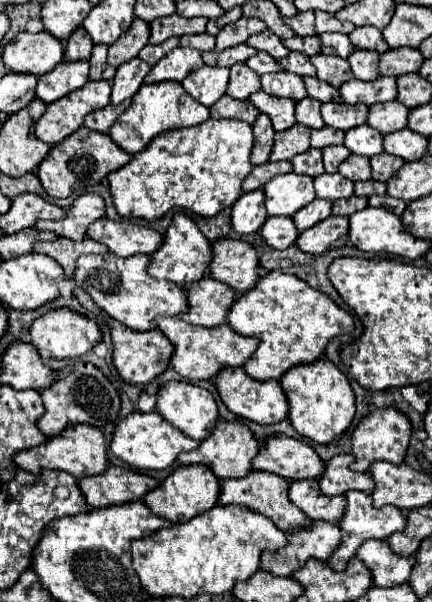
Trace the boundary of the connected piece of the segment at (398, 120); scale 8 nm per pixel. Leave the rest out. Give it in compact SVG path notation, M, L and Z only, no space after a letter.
M399 100L373 104L369 108L367 124L379 130L381 134L389 134L407 126L407 114L409 114L409 108L403 106Z

